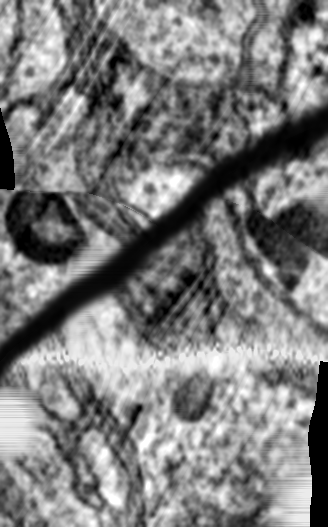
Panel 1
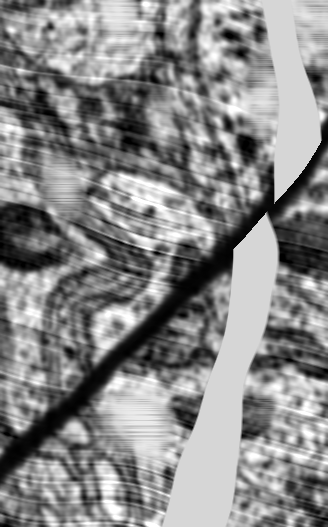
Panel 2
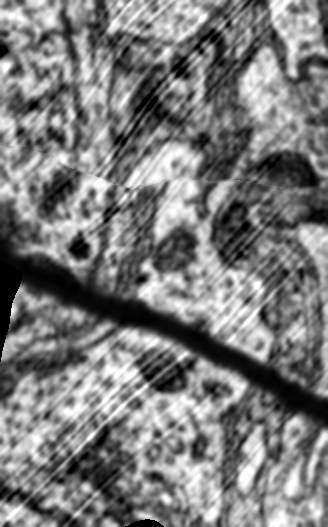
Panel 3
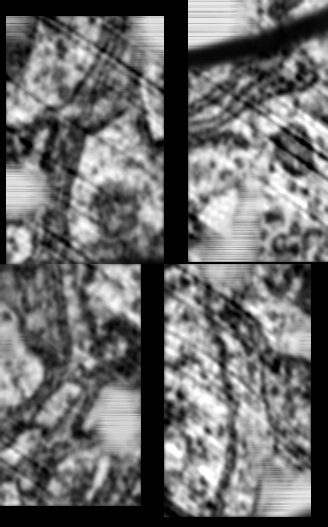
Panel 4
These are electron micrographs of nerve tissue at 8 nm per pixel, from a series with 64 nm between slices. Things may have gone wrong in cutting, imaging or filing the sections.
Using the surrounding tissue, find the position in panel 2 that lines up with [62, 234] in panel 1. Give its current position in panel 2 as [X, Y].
[45, 242]

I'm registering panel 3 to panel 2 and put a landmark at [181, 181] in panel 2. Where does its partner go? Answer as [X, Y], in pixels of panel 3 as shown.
[128, 149]

